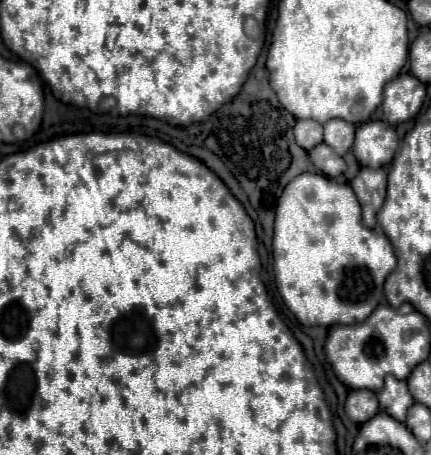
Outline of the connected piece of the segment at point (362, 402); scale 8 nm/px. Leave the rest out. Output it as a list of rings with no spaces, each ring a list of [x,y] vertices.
[[[351,391],[345,401],[345,413],[353,423],[365,423],[377,411],[379,411],[379,403],[373,391]]]

